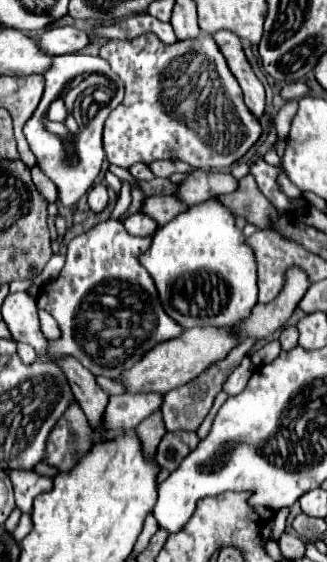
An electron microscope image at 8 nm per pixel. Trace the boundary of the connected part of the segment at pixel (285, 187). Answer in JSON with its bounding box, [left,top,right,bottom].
[277,174,302,198]

